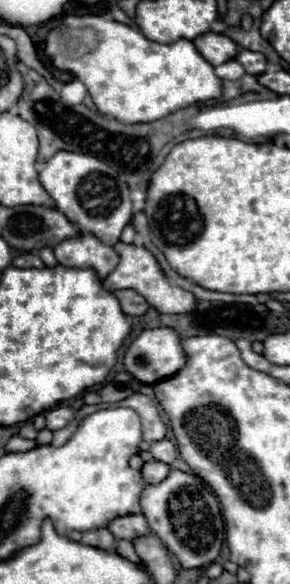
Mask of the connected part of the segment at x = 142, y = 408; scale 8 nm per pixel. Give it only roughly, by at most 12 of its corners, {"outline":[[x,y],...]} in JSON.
{"outline":[[134,394],[122,406],[140,414],[144,440],[166,436],[166,424],[148,396]]}

